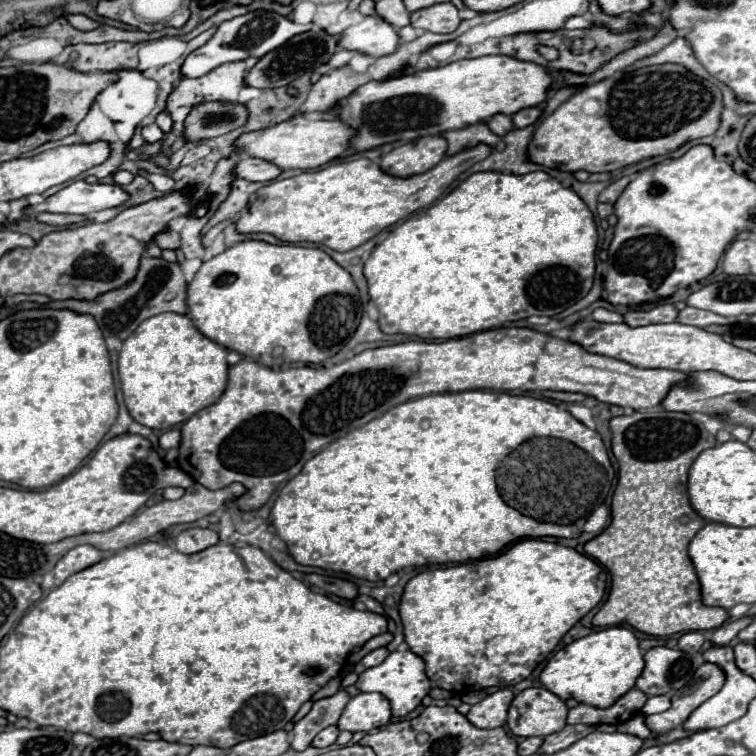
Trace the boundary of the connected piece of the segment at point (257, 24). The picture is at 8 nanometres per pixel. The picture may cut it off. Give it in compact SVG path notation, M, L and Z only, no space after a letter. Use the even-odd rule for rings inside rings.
M264 10L232 18L232 20L224 22L224 24L220 24L218 30L216 30L216 34L202 48L198 48L192 54L188 54L188 58L186 58L184 66L182 66L182 74L186 78L198 78L198 76L210 72L212 68L216 68L220 64L226 64L226 62L246 60L250 56L262 58L270 50L282 46L286 40L290 40L292 36L302 34L306 30L308 30L308 26L296 24L296 22L292 22L292 20L276 14L276 12L264 12Z

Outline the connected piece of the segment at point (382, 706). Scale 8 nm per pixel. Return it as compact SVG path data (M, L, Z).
M376 692L370 694L356 694L350 698L350 702L346 704L340 720L338 720L338 728L340 730L348 730L348 732L370 732L374 728L386 726L390 720L390 702Z

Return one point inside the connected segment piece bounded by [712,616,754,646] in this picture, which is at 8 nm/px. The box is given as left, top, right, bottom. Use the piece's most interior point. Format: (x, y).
(727, 632)

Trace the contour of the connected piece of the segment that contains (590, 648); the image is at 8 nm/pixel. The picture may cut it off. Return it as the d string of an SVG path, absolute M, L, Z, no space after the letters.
M612 626L578 638L570 646L556 652L542 670L540 682L562 700L574 698L576 702L590 704L594 708L610 708L616 700L620 700L620 696L624 696L624 692L634 688L642 670L644 654L634 632L630 628Z

